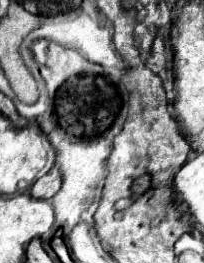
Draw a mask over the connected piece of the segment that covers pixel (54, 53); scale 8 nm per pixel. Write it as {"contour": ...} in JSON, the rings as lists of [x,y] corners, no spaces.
{"contour":[[[49,43],[49,59],[41,69],[43,79],[47,79],[47,89],[57,91],[67,79],[75,77],[75,73],[83,67],[83,57],[73,51],[65,49],[57,43]]]}

